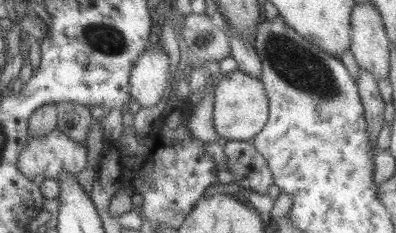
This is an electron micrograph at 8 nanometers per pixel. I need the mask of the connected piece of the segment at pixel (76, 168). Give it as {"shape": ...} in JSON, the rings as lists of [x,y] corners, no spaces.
{"shape":[[[57,129],[49,130],[49,133],[41,137],[28,136],[27,142],[21,147],[17,159],[17,170],[23,176],[32,179],[35,175],[41,175],[44,179],[56,179],[61,173],[69,173],[76,177],[79,171],[87,167],[87,151],[83,142],[73,142]]]}

